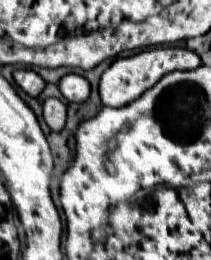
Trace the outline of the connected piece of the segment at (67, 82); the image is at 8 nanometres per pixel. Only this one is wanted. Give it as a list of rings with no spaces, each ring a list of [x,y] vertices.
[[[65,74],[59,82],[59,90],[63,92],[63,96],[69,102],[85,102],[91,94],[91,86],[89,86],[87,78],[83,78],[79,74]]]

